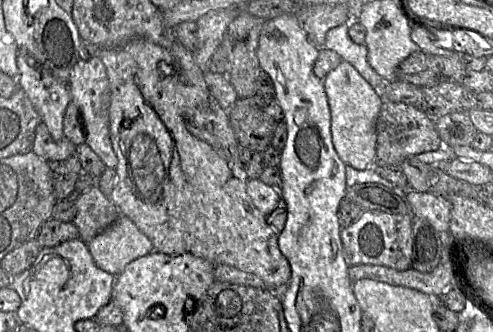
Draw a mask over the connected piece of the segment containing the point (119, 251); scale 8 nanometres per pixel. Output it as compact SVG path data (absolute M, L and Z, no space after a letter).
M125 215L95 236L87 247L95 264L114 276L122 273L128 263L154 249L151 240Z

